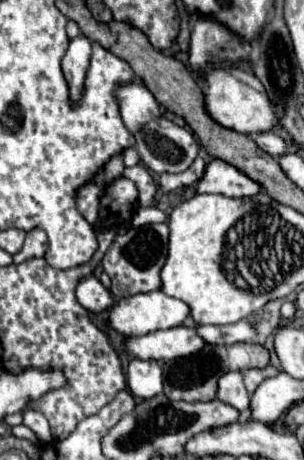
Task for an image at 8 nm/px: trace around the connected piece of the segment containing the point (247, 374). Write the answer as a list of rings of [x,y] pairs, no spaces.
[[[267,366],[267,368],[253,368],[253,370],[245,370],[243,372],[243,380],[245,380],[245,388],[249,394],[253,394],[253,390],[257,390],[257,386],[271,376],[277,376],[279,370],[275,366]]]

